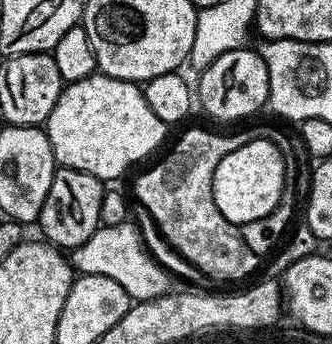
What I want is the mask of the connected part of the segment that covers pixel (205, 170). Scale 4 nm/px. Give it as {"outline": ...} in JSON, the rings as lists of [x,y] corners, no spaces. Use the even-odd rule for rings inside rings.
{"outline":[[[191,127],[172,145],[171,152],[160,163],[153,164],[135,179],[135,195],[159,226],[164,241],[201,274],[212,275],[215,279],[243,279],[253,274],[255,266],[261,263],[260,256],[245,245],[239,227],[217,209],[213,197],[217,165],[247,141],[248,136],[239,131],[232,135],[218,135],[203,127]]]}

